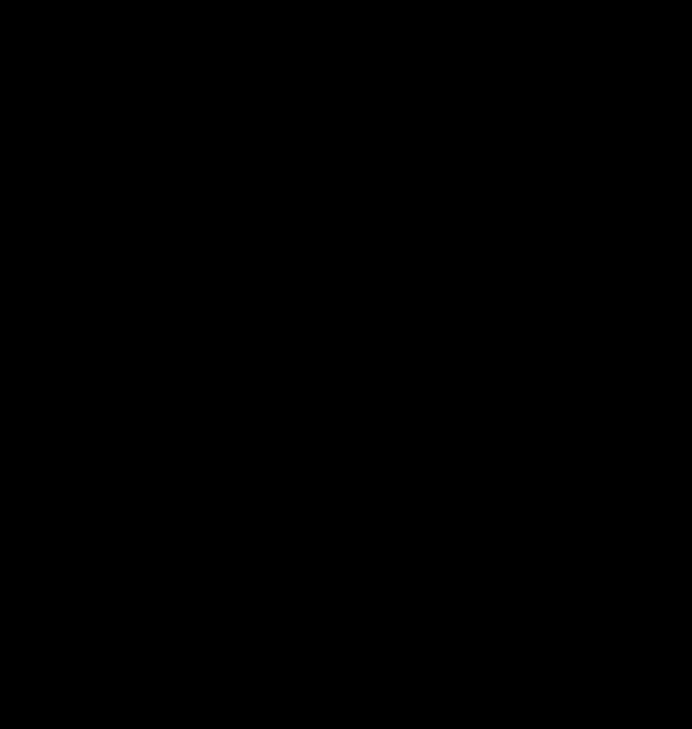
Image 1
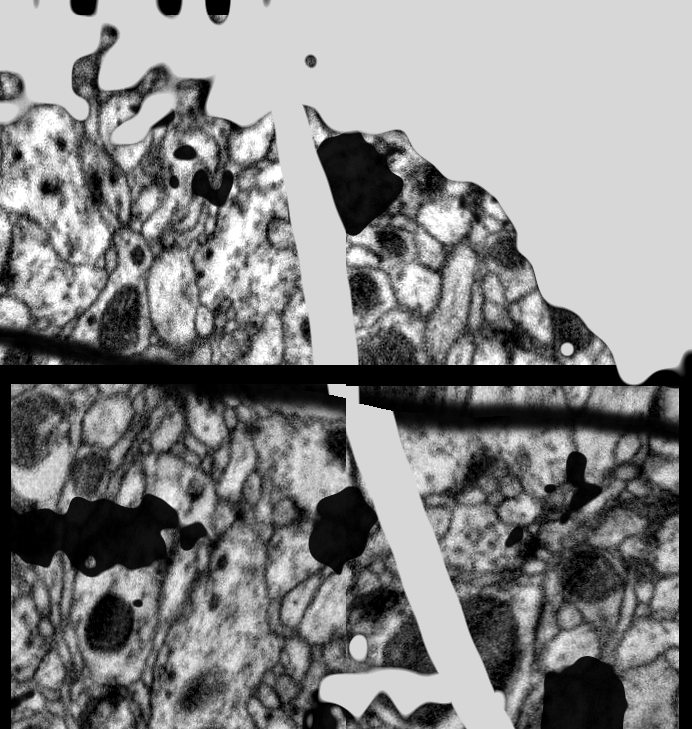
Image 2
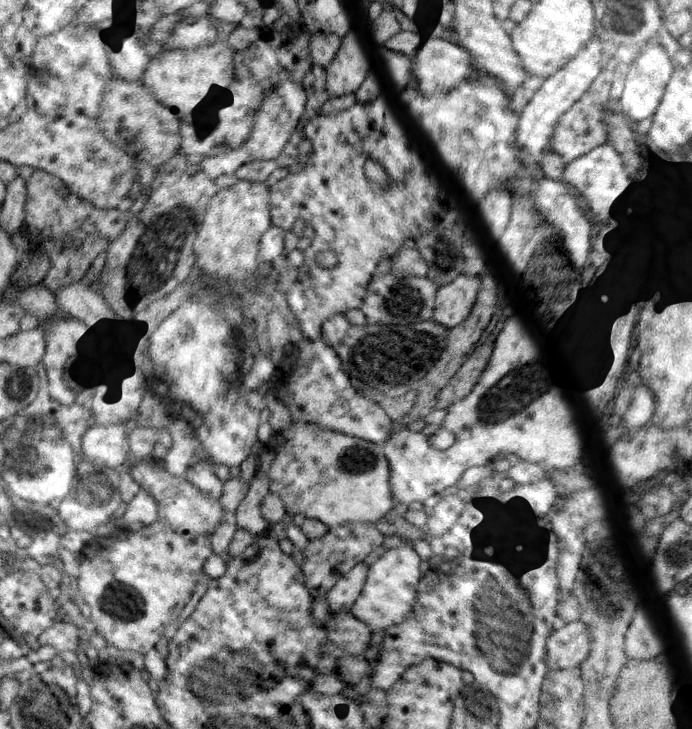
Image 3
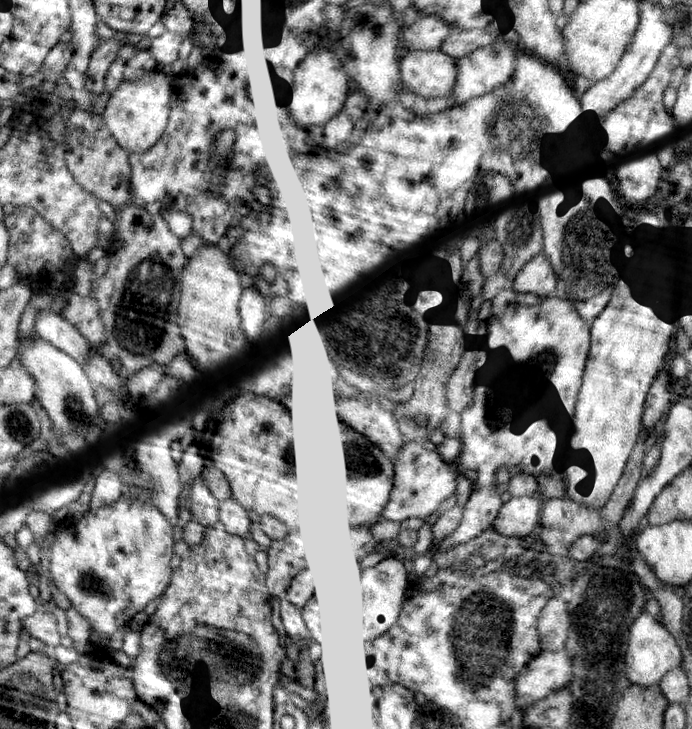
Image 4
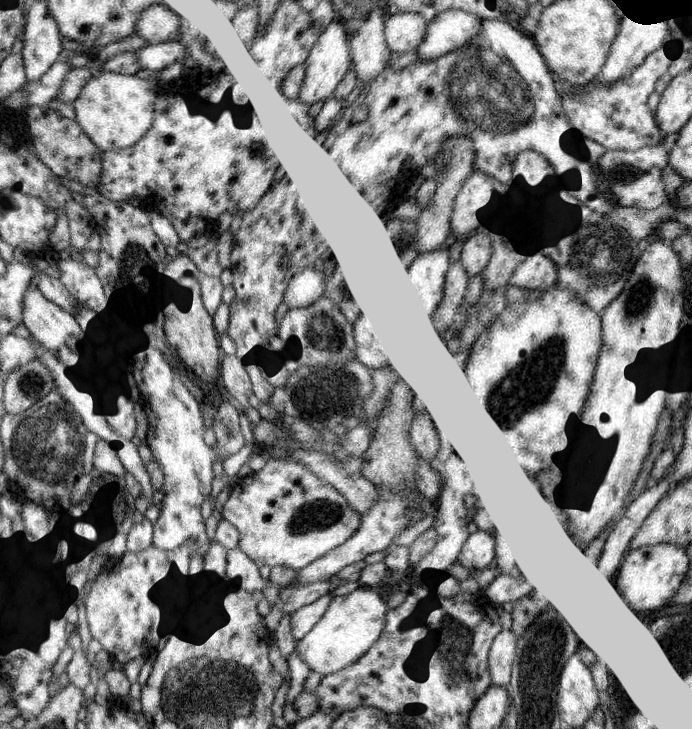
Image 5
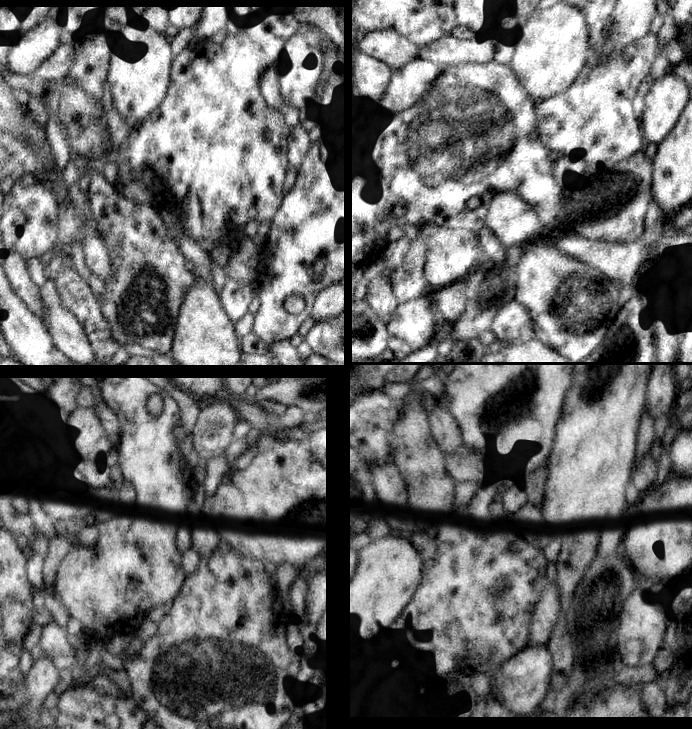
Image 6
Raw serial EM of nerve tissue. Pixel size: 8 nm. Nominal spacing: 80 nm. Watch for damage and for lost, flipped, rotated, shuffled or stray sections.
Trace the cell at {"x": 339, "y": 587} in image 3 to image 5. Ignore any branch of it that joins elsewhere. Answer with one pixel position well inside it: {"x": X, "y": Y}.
{"x": 302, "y": 620}

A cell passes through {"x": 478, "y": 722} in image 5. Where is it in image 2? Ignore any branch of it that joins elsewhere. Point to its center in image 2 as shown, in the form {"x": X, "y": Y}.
{"x": 568, "y": 655}

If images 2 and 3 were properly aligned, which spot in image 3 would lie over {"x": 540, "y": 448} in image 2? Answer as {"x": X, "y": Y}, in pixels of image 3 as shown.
{"x": 563, "y": 433}

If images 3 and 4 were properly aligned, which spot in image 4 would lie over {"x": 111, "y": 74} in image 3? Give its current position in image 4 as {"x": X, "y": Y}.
{"x": 81, "y": 117}

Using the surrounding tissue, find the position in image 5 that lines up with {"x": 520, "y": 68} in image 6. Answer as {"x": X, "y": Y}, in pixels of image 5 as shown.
{"x": 542, "y": 47}

